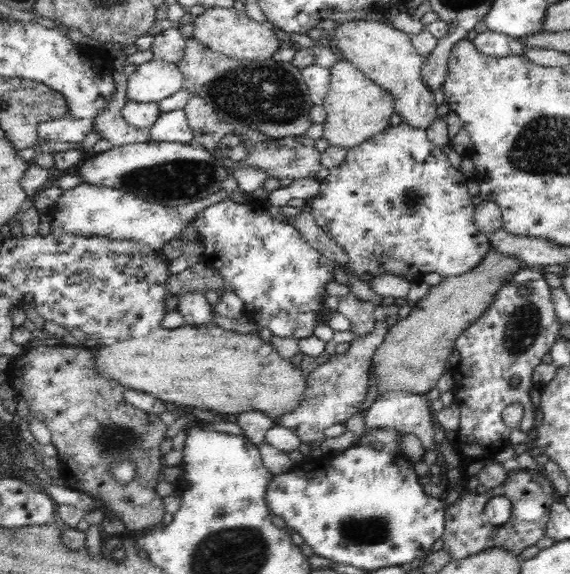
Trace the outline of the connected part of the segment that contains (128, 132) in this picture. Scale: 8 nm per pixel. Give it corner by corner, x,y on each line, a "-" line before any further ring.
120,52
112,60
116,92
110,98
109,106
95,119
93,128
100,138
109,140
110,145
114,147
151,141
149,129
135,129
126,122
122,115
122,106
128,102
126,99
128,76
124,73
124,66
127,65
126,58
128,54

